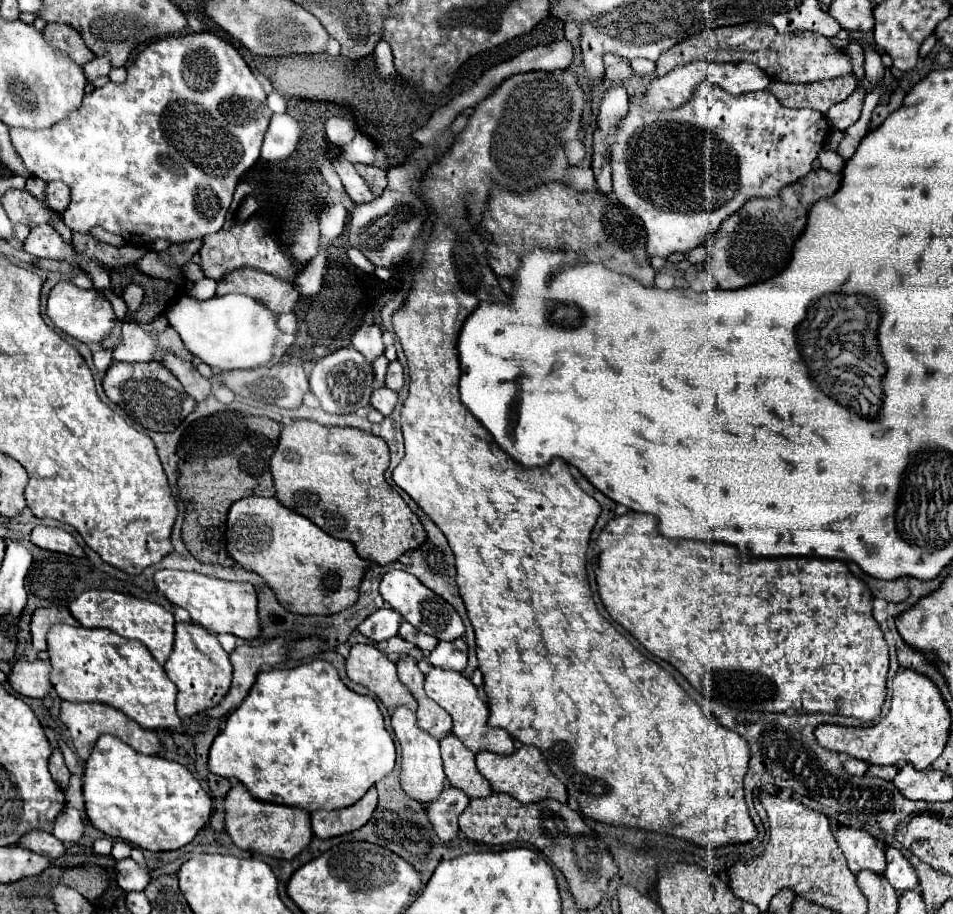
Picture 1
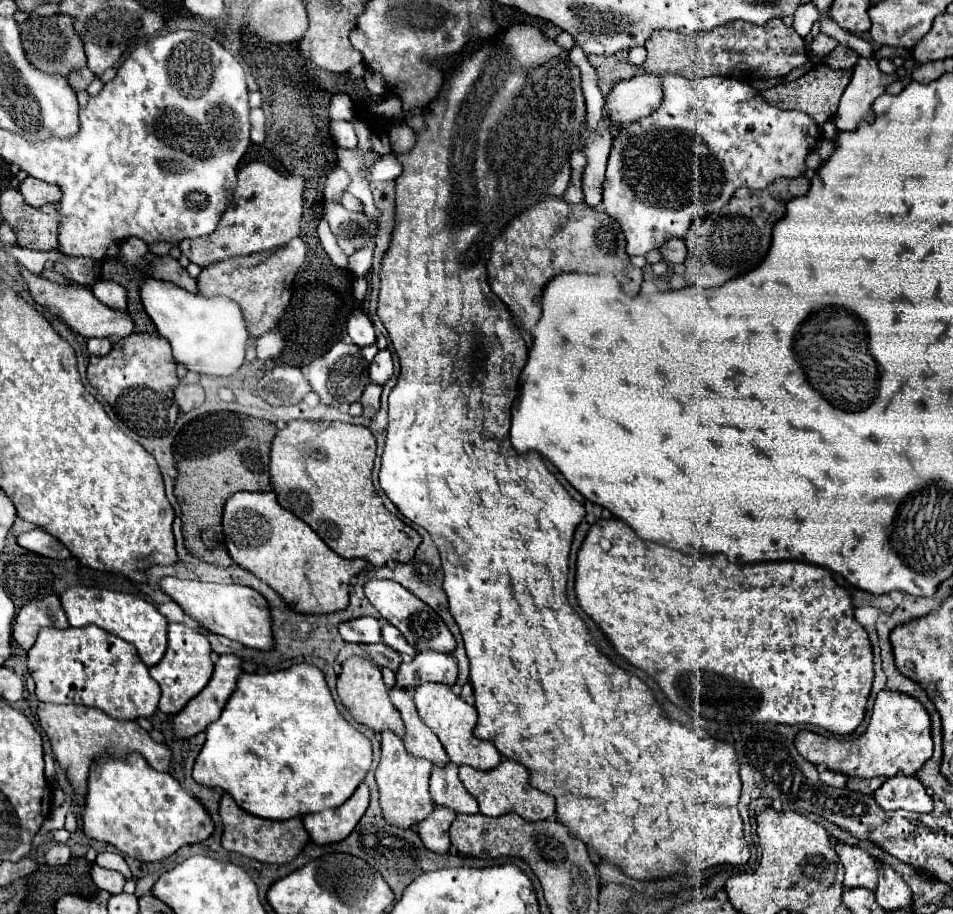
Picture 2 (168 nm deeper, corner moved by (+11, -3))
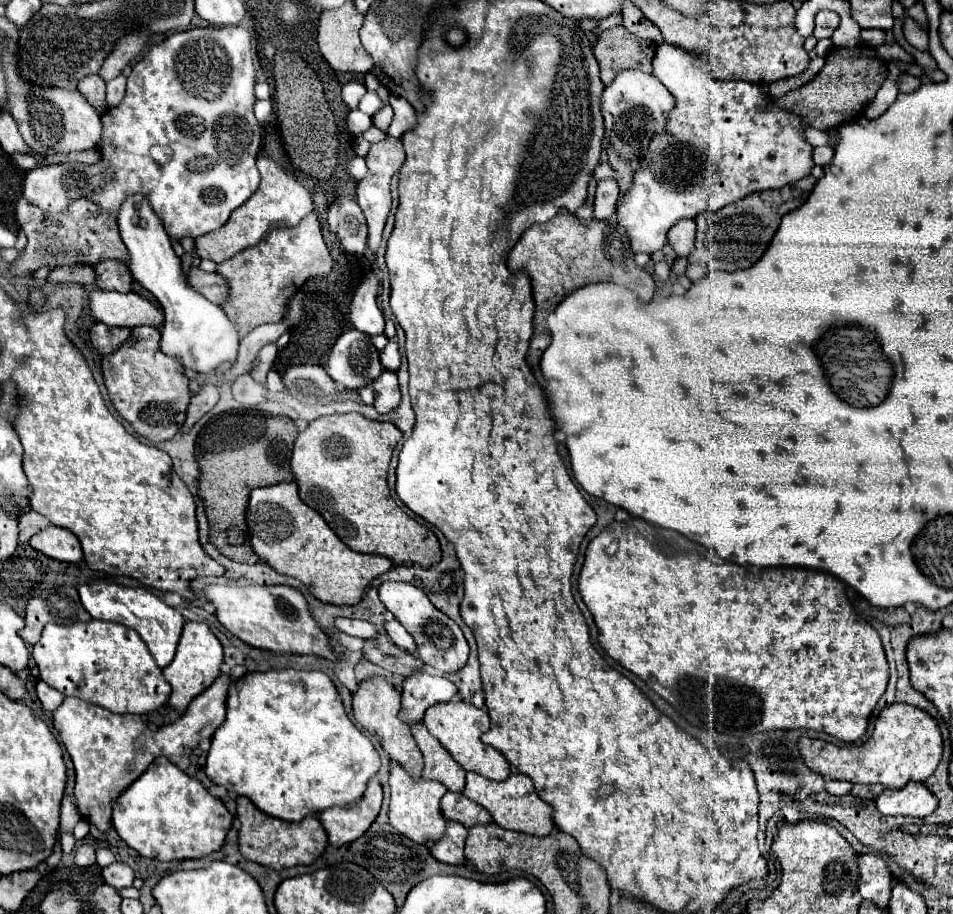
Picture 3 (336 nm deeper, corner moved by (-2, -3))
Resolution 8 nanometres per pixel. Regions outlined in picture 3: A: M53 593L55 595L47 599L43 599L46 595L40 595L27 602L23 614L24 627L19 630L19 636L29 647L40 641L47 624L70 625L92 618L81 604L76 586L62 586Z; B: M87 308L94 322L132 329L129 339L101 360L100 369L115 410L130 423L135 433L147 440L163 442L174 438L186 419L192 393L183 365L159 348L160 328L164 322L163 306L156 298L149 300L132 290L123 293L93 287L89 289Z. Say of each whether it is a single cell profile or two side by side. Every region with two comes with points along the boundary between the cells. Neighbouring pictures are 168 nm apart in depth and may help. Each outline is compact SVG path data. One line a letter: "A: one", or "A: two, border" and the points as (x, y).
A: one
B: two, border (159, 328), (141, 325), (136, 326), (132, 330)

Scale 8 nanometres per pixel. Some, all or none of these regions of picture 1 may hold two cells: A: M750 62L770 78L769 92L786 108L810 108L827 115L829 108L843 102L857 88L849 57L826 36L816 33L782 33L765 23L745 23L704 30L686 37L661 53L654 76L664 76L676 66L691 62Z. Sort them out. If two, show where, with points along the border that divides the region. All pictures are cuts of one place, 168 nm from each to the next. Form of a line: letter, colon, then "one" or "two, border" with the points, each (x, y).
A: two, border (851, 73), (802, 84), (770, 81)

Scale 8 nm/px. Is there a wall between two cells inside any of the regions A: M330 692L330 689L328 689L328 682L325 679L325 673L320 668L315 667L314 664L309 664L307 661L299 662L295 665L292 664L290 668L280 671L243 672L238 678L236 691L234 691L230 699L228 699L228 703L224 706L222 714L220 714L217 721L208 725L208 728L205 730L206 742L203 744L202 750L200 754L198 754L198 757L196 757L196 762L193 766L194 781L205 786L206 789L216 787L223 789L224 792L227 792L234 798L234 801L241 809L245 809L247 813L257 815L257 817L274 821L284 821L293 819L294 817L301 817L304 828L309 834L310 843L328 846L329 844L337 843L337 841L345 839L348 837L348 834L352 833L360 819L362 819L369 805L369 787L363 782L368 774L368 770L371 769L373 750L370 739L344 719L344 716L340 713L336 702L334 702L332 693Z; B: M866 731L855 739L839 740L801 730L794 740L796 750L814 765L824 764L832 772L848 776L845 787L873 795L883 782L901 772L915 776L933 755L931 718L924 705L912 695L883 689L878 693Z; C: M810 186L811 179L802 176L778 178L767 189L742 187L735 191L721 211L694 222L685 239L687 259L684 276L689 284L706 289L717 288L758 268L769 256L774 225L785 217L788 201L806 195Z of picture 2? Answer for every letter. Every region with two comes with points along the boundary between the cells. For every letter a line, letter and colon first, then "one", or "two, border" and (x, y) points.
A: two, border (362, 781), (352, 794), (338, 806), (316, 812), (308, 812), (300, 816)
B: two, border (848, 778), (850, 776), (881, 776), (885, 779)
C: one

